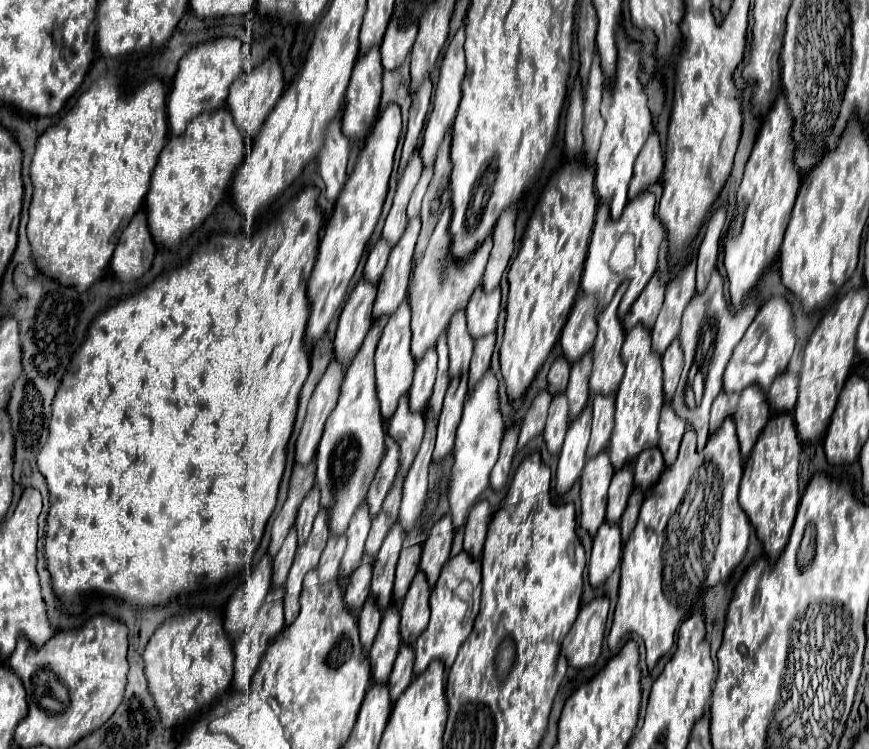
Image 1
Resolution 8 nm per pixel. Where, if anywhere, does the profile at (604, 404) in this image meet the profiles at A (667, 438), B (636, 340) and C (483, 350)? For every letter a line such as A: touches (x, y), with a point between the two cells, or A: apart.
A: apart
B: touches (613, 421)
C: apart

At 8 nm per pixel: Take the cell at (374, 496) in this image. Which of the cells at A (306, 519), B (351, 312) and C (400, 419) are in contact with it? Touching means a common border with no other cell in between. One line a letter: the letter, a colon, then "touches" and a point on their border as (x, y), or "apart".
A: apart
B: apart
C: touches (398, 448)

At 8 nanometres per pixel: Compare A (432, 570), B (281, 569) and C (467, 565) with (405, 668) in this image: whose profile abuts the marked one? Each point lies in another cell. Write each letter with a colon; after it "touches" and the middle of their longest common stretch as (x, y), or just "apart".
A: apart
B: apart
C: touches (414, 660)

